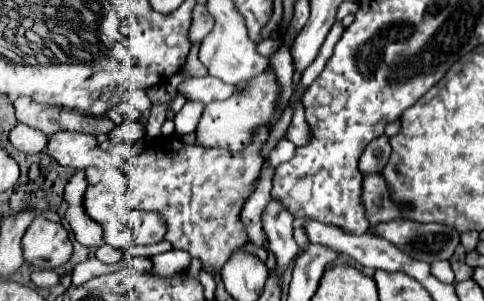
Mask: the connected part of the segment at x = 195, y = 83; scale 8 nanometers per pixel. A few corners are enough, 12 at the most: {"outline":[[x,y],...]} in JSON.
{"outline":[[211,75],[191,77],[179,93],[205,105],[225,101],[241,85],[225,85]]}

